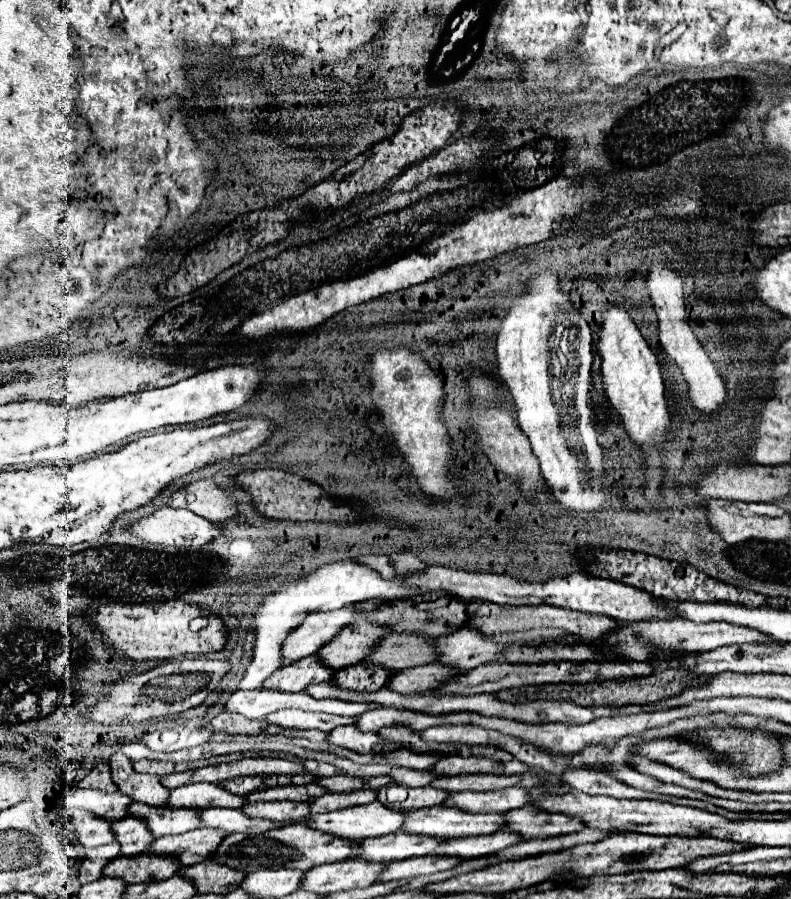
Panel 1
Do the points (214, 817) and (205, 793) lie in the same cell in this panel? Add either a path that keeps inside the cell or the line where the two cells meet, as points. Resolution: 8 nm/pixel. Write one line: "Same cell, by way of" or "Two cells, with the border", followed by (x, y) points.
Two cells, with the border (199, 811), (201, 809), (211, 807), (241, 809)

